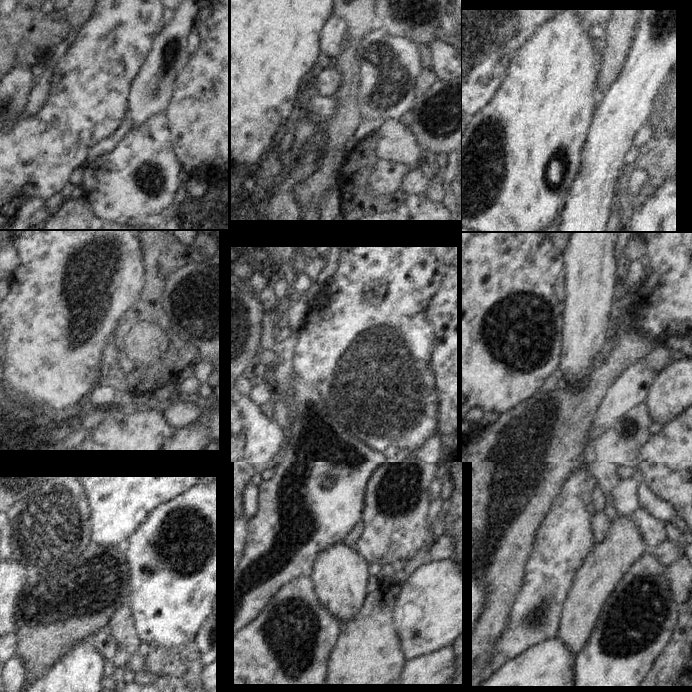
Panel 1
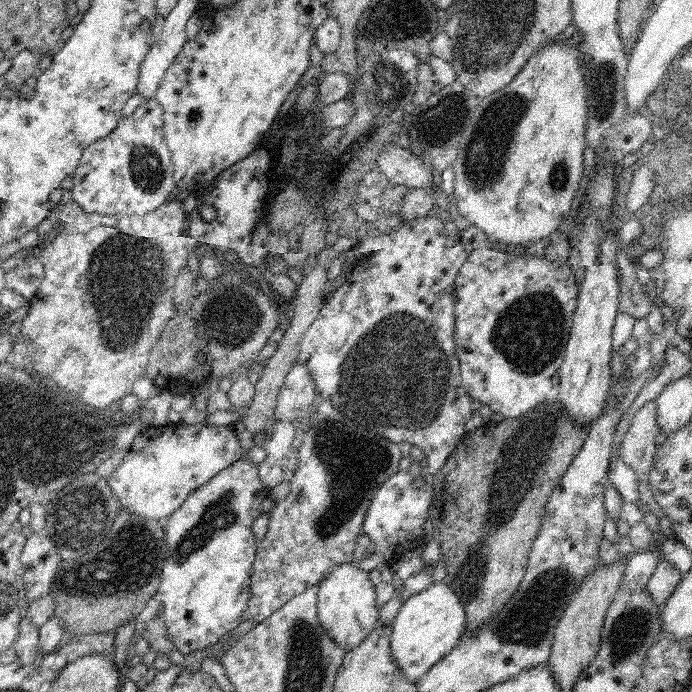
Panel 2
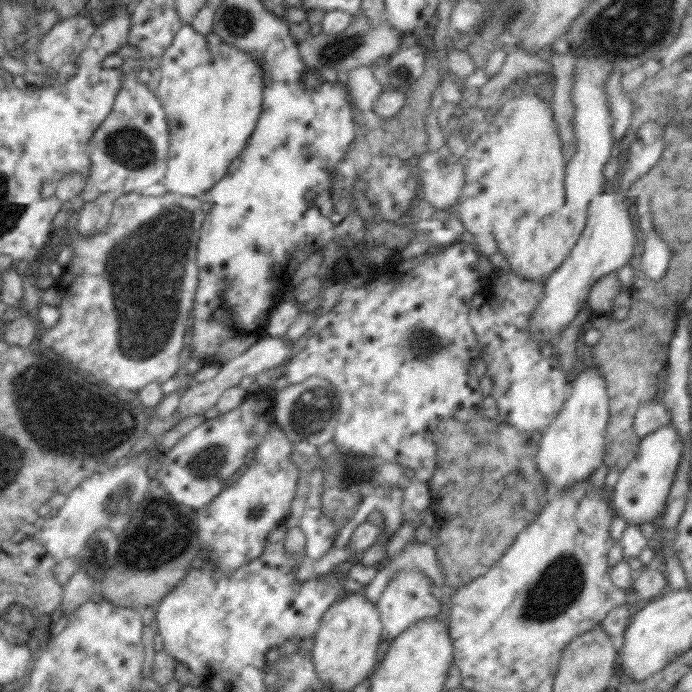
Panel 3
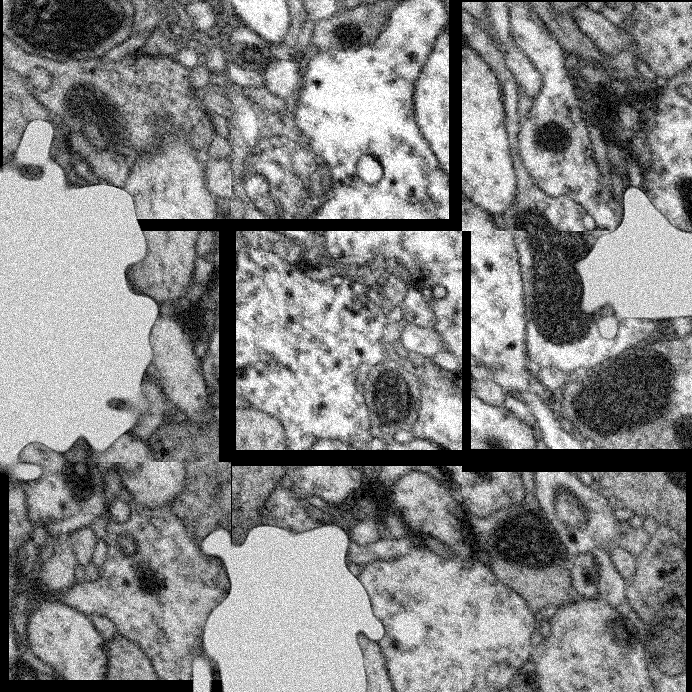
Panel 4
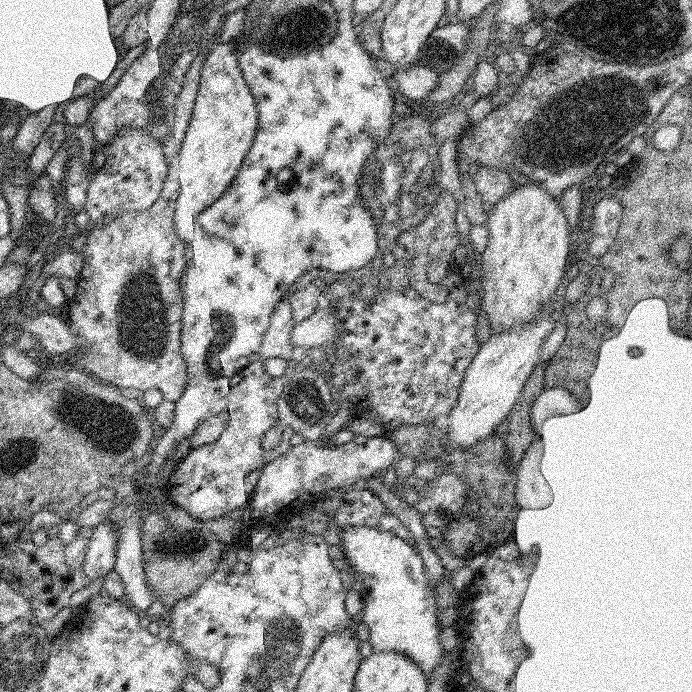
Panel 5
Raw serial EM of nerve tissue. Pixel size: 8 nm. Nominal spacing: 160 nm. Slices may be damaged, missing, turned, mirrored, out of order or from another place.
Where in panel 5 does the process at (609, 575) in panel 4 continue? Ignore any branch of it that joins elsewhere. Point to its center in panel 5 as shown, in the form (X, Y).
(100, 557)

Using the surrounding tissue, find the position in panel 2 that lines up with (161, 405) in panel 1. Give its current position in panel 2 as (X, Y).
(183, 418)

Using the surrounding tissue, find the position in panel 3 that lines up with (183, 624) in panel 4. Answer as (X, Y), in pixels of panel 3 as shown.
(528, 636)

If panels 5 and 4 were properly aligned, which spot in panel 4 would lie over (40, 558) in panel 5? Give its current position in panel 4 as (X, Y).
(647, 556)

